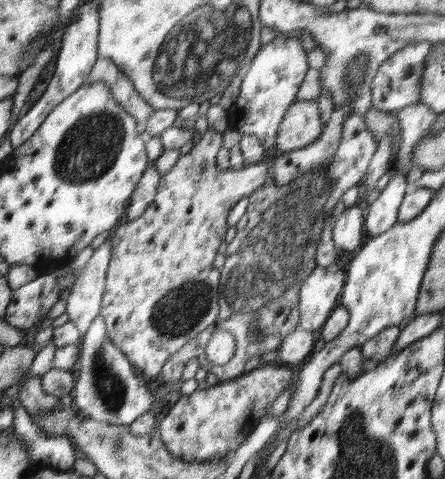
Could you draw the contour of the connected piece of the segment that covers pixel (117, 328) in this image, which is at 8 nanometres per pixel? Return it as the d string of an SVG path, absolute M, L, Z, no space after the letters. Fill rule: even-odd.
M347 102L332 112L324 131L310 145L284 152L276 158L269 155L263 161L247 164L238 170L220 169L220 151L224 151L224 137L230 134L218 134L208 129L190 152L180 156L167 175L159 179L158 193L147 210L135 221L124 220L116 227L115 233L110 236L112 253L99 315L104 318L110 342L123 351L130 364L142 371L145 382L154 383L166 360L198 337L217 318L221 270L213 266L213 261L220 245L224 241L229 243L234 234L234 227L228 225L228 218L239 199L256 189L262 189L268 181L283 186L308 170L329 167L339 147L343 123L348 115L350 110Z

